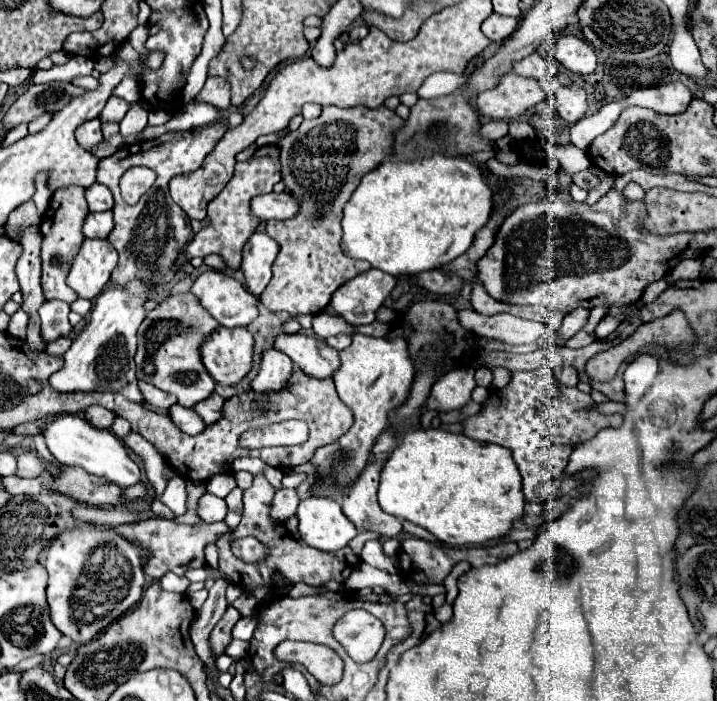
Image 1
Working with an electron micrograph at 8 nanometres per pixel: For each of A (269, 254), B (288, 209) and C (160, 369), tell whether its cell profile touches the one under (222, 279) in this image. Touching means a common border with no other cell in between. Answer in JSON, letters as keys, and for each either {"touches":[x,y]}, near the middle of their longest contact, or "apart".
{"A":{"touches":[250,291]},"B":"apart","C":{"touches":[205,308]}}

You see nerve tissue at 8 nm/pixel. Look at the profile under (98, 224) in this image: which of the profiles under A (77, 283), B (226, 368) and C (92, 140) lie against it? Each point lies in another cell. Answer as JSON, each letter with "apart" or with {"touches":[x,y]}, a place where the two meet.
{"A":{"touches":[95,238]},"B":"apart","C":"apart"}

